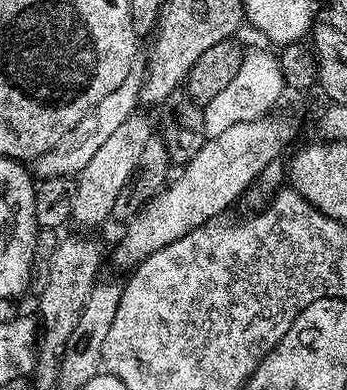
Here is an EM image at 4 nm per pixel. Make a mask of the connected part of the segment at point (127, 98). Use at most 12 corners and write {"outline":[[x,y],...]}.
{"outline":[[132,74],[33,168],[75,178],[140,107]]}

